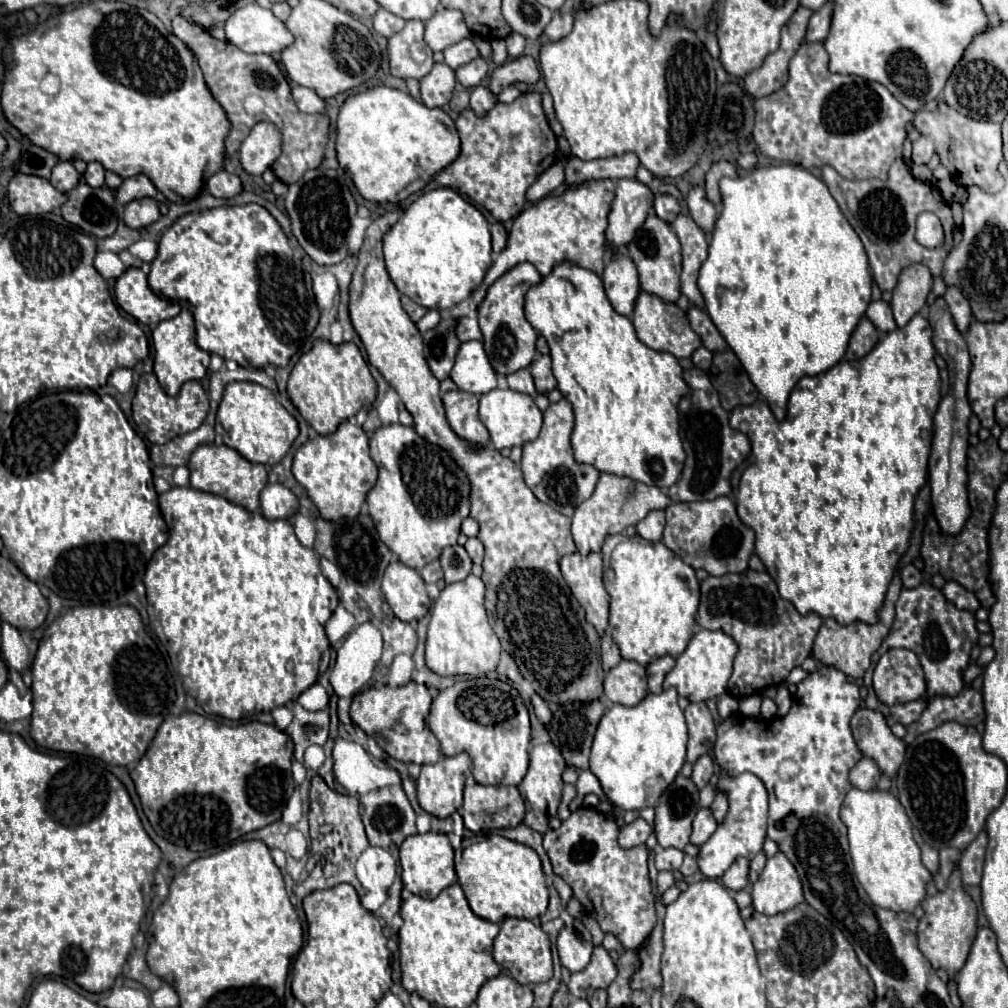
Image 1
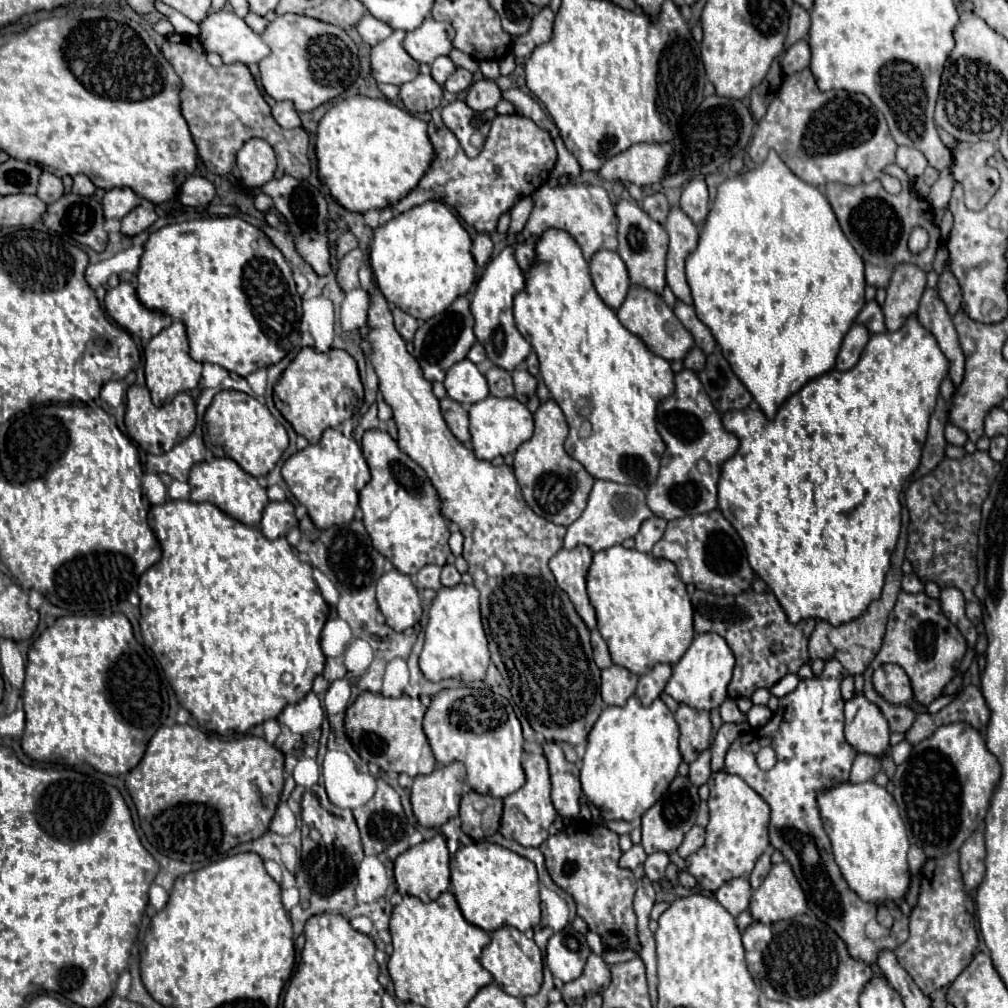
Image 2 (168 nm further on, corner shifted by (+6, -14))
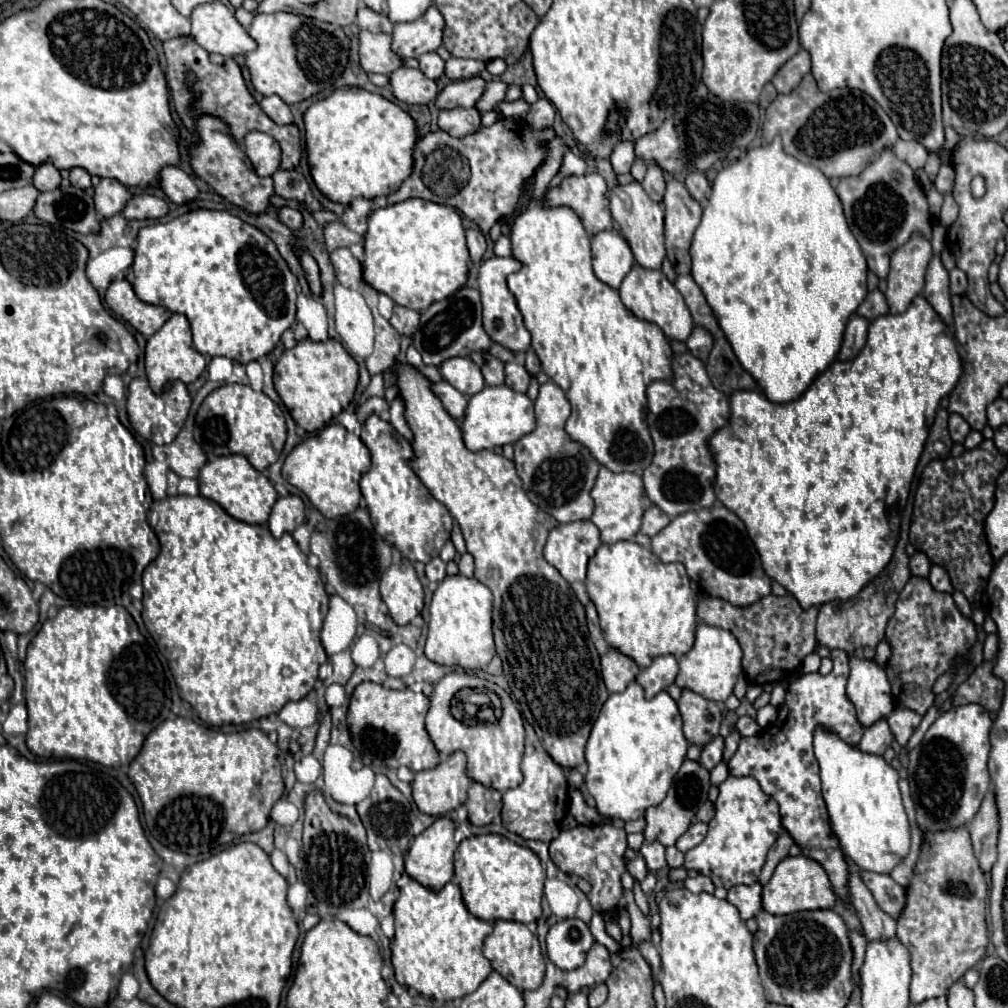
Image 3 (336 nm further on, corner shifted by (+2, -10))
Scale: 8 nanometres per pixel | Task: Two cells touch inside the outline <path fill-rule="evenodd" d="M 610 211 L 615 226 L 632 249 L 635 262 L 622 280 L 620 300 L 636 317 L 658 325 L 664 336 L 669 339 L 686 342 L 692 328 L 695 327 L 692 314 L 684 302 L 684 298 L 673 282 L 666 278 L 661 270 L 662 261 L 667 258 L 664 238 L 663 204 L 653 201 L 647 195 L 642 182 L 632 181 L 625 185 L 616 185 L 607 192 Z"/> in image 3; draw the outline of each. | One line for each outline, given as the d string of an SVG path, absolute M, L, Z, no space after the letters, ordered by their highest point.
M635 180L625 185L616 185L607 192L607 197L613 222L630 245L635 262L645 269L661 268L663 259L667 258L663 204L653 201L642 187L642 182Z
M634 262L617 291L620 294L620 300L629 311L644 321L658 325L667 340L675 339L686 342L692 333L692 328L695 327L692 314L688 310L680 291L676 289L673 282L666 278L661 268L645 269L638 262Z

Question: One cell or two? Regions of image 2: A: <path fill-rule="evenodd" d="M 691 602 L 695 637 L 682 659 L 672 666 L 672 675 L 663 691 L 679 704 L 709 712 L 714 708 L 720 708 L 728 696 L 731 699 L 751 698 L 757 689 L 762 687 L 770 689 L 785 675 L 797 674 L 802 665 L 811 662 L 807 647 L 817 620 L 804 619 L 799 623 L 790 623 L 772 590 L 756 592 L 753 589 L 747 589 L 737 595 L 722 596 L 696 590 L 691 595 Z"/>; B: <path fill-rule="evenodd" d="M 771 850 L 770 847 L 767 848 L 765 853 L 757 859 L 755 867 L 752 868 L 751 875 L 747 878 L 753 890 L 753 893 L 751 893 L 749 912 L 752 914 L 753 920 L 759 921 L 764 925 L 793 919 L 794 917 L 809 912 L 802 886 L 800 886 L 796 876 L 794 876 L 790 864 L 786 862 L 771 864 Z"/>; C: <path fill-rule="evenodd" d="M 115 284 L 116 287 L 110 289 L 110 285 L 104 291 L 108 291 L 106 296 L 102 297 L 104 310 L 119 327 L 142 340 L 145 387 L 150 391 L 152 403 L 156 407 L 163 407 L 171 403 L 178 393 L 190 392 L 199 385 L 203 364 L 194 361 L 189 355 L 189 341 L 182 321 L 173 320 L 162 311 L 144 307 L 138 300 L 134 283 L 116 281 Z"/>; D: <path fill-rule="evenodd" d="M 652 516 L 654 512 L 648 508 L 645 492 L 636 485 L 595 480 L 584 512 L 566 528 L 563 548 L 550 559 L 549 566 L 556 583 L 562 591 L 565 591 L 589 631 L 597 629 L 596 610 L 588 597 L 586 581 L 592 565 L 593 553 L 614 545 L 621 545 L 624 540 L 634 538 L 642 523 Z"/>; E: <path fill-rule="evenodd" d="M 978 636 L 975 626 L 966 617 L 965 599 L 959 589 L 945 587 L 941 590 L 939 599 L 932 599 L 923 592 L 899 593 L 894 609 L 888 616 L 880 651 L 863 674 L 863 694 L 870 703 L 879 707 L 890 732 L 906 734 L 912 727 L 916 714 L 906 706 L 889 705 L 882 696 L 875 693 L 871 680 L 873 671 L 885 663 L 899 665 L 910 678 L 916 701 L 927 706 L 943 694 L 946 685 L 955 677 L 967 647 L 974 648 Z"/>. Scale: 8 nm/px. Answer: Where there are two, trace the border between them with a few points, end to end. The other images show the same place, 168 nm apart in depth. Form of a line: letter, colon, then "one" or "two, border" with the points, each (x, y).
A: two, border (695, 635), (715, 632), (731, 650), (734, 665), (727, 684), (729, 695)
B: two, border (771, 864), (764, 878), (753, 890)
C: two, border (173, 320), (160, 330), (144, 347)
D: two, border (563, 548), (569, 549), (578, 544), (583, 544), (592, 553)
E: two, border (939, 599), (941, 612), (961, 632), (968, 646)

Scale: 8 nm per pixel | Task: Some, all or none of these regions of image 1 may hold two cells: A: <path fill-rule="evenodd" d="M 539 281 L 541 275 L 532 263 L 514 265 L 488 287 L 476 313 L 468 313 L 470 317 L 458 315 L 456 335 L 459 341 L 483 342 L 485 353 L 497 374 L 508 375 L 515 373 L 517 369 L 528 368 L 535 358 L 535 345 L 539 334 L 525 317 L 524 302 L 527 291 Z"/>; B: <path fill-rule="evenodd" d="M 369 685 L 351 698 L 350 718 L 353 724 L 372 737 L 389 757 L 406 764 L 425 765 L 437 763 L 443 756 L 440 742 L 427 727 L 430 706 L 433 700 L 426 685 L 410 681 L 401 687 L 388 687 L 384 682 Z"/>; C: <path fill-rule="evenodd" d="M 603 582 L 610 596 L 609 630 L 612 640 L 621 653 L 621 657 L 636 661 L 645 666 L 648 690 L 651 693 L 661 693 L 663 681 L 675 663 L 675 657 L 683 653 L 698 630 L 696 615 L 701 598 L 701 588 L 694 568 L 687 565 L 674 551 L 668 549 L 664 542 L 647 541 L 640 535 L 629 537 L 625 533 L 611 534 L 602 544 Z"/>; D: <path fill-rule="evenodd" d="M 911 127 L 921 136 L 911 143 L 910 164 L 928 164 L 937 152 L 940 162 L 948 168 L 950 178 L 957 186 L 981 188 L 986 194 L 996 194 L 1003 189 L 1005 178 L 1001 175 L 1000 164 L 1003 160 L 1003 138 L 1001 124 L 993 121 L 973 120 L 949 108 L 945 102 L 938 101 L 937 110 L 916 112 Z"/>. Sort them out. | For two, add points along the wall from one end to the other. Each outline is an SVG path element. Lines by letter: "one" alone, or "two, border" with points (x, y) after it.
A: two, border (476, 313), (479, 327), (483, 341)
B: one
C: two, border (674, 658), (669, 654), (664, 654), (645, 666)
D: one

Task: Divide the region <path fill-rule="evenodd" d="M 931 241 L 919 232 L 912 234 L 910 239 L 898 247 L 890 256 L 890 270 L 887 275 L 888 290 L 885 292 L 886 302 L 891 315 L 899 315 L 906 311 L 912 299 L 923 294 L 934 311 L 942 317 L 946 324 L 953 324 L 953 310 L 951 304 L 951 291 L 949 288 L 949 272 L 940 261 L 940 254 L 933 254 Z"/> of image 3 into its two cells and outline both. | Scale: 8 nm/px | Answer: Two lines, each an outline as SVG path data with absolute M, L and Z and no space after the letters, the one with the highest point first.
M915 232L890 256L890 270L886 278L888 290L885 291L885 296L891 315L906 311L912 299L923 292L932 251L931 241Z
M932 254L926 268L923 297L930 303L934 311L942 317L946 324L953 324L951 291L949 288L949 272L940 261L940 254Z

